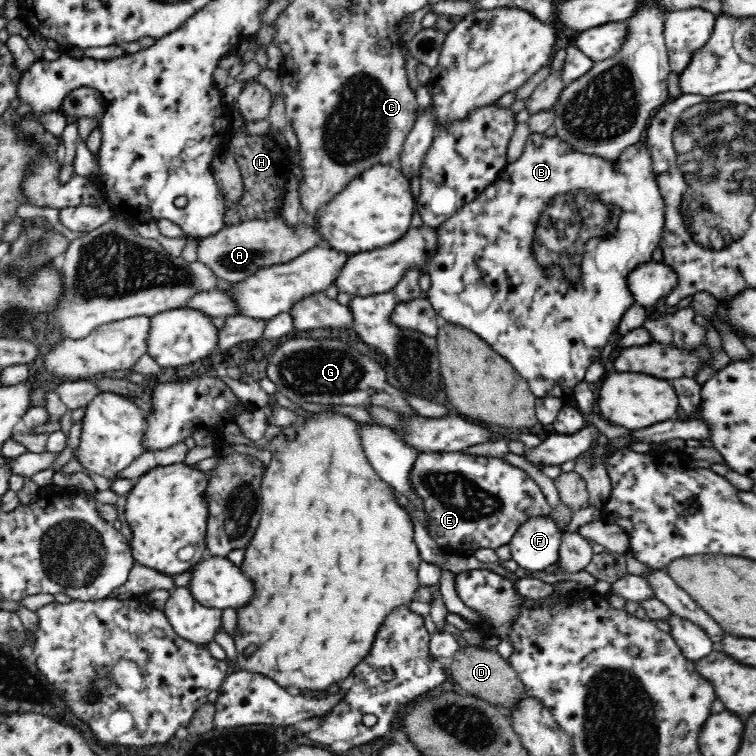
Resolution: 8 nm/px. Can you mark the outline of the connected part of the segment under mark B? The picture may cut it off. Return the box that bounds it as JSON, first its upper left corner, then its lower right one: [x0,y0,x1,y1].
[427,134,666,402]

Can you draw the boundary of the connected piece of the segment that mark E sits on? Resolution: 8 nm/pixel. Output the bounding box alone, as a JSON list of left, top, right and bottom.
[410,452,550,556]

